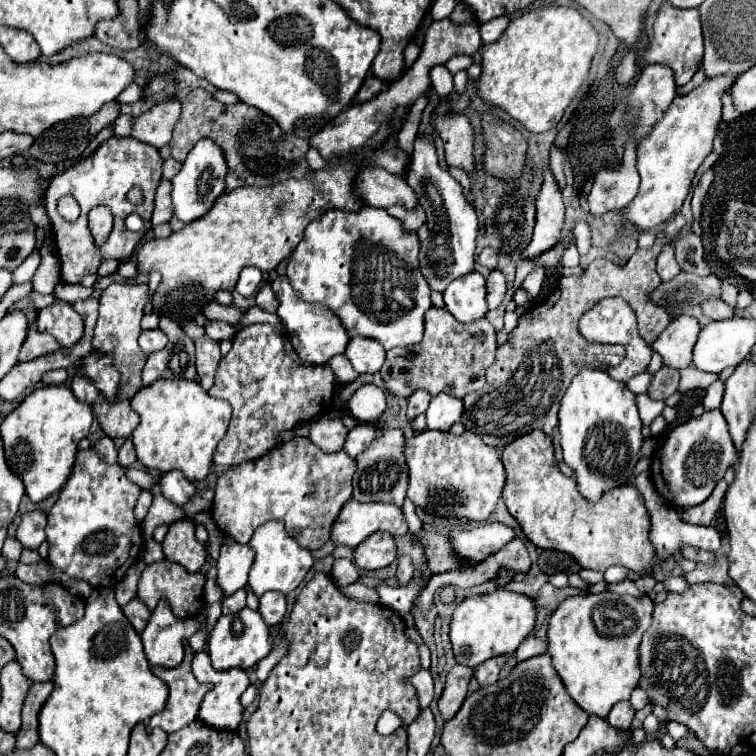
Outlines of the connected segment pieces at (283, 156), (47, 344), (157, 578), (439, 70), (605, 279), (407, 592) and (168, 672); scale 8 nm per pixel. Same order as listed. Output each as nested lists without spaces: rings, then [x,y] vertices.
[[[193,89],[183,99],[181,117],[173,129],[173,139],[169,143],[171,157],[183,163],[193,145],[205,137],[213,139],[225,155],[229,169],[225,175],[227,191],[233,191],[243,185],[265,187],[285,179],[301,179],[303,175],[311,173],[311,167],[305,159],[305,153],[309,149],[307,139],[285,133],[269,115],[257,111],[255,107],[249,107],[241,101],[235,105],[223,105],[215,101],[209,91]]]
[[[31,327],[29,329],[29,337],[21,347],[19,361],[31,361],[31,359],[37,359],[41,355],[51,355],[57,349],[61,349],[61,345],[57,343],[55,337],[51,337],[47,333],[41,333],[35,327]]]
[[[163,559],[163,561],[151,563],[151,565],[145,567],[145,571],[139,579],[137,597],[149,607],[149,611],[153,611],[157,607],[157,601],[165,597],[171,603],[175,617],[189,619],[189,617],[195,617],[197,613],[201,613],[201,609],[205,605],[203,587],[205,587],[205,575],[203,573],[199,573],[199,571],[197,573],[187,573],[187,569],[183,569],[181,565]]]
[[[433,67],[431,69],[431,83],[433,83],[433,89],[437,91],[437,95],[443,99],[453,89],[453,75],[447,67]]]
[[[659,231],[651,247],[637,247],[633,257],[623,265],[615,265],[609,259],[595,259],[589,263],[583,275],[567,275],[559,281],[555,293],[541,305],[529,309],[515,331],[509,333],[505,345],[495,351],[495,361],[487,369],[487,383],[483,389],[463,397],[465,411],[463,423],[467,431],[477,433],[491,447],[503,447],[517,437],[541,429],[551,435],[557,427],[559,403],[571,383],[571,379],[583,369],[607,369],[619,365],[625,359],[623,345],[601,345],[587,341],[579,333],[579,319],[597,301],[605,297],[621,297],[629,303],[637,315],[639,333],[647,345],[651,345],[657,335],[669,325],[669,315],[665,309],[649,301],[649,291],[659,285],[659,275],[655,271],[655,261],[663,247],[671,243],[665,231]]]
[[[413,577],[411,585],[407,587],[387,587],[385,583],[375,585],[375,591],[379,593],[379,603],[391,607],[393,611],[399,611],[399,615],[405,615],[413,607],[413,597],[423,585],[421,577]]]
[[[185,645],[185,659],[181,661],[179,667],[165,669],[165,667],[153,667],[153,673],[163,679],[169,687],[169,701],[165,709],[157,715],[153,715],[147,723],[147,729],[163,729],[167,733],[179,731],[193,719],[197,719],[199,705],[211,687],[199,683],[193,673],[191,673],[191,661],[193,661],[193,651],[189,645]]]

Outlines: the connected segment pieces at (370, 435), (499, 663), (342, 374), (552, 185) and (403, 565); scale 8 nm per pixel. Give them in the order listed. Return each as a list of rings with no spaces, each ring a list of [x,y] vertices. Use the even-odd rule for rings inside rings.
[[[357,423],[357,427],[349,429],[343,449],[351,457],[357,457],[363,451],[363,447],[367,447],[367,443],[371,443],[371,439],[375,439],[375,435],[377,435],[377,429],[373,425],[369,425],[369,423]]]
[[[501,655],[501,657],[491,657],[485,663],[477,665],[475,667],[475,679],[477,679],[477,683],[481,687],[495,683],[499,679],[499,673],[501,673],[501,667],[503,667],[505,661],[507,661],[507,655]]]
[[[335,355],[329,361],[329,367],[335,369],[335,373],[337,373],[335,377],[337,377],[339,385],[349,385],[349,383],[353,383],[359,377],[359,373],[353,371],[353,365],[345,359],[345,355]]]
[[[551,171],[545,173],[543,191],[537,203],[537,223],[531,243],[521,253],[523,259],[535,259],[541,253],[553,249],[561,241],[561,229],[565,223],[565,205]]]
[[[407,555],[399,557],[399,569],[397,569],[397,583],[399,585],[407,585],[411,581],[411,575],[413,575],[413,565],[411,565],[411,559]]]

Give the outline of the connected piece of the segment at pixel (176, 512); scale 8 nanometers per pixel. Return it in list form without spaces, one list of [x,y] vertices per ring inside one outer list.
[[[155,495],[153,505],[151,505],[151,509],[149,509],[149,513],[147,513],[147,517],[145,517],[143,525],[141,525],[145,539],[147,541],[153,539],[153,531],[155,531],[157,525],[161,525],[161,523],[173,523],[173,521],[181,519],[183,515],[185,515],[183,507],[173,505],[171,501],[163,499],[161,495]]]

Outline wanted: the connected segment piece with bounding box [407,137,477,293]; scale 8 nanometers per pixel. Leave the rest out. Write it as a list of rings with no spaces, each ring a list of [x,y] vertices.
[[[421,137],[415,139],[411,165],[407,169],[407,183],[419,195],[419,203],[427,213],[429,237],[419,249],[419,269],[433,291],[443,293],[451,281],[463,277],[475,269],[475,237],[477,237],[477,215],[467,203],[461,185],[439,167],[435,147]]]

